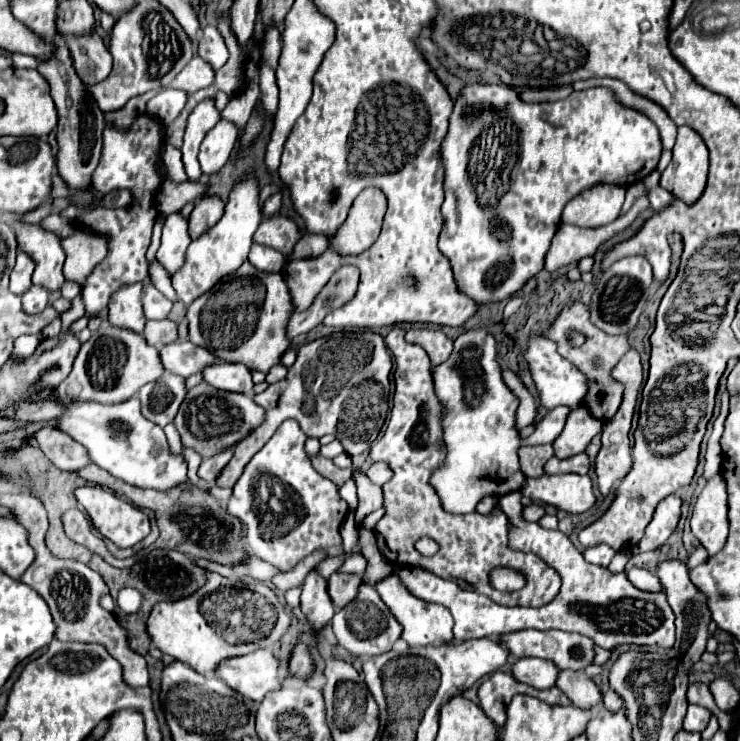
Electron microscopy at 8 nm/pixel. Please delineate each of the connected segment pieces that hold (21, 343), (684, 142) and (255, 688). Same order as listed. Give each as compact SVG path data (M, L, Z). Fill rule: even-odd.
M34 334L34 336L20 336L14 340L14 348L12 348L12 356L10 360L18 360L18 358L28 358L34 350L36 350L36 344L40 344L42 340L42 334Z
M688 126L678 128L672 160L662 172L662 186L686 204L694 204L706 186L708 148L698 132Z
M256 650L246 656L222 660L214 674L224 680L228 688L254 702L262 702L266 692L278 690L282 678L278 672L278 660L270 650Z

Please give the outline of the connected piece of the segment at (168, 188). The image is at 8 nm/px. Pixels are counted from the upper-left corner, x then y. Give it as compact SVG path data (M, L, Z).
M164 180L164 184L158 190L158 210L160 214L168 216L172 212L180 212L180 208L184 208L188 202L198 202L206 196L208 192L208 184L204 182L180 182L176 184L174 180Z

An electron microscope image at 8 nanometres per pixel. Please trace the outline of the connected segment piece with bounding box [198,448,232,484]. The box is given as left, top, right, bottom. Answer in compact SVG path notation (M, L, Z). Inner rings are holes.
M228 448L228 450L224 450L224 452L220 452L220 454L216 454L216 456L208 458L208 460L202 460L200 470L198 470L198 476L200 476L202 480L206 480L206 482L214 484L216 476L218 476L218 474L220 474L220 470L228 464L228 460L230 460L230 458L232 458L232 450Z

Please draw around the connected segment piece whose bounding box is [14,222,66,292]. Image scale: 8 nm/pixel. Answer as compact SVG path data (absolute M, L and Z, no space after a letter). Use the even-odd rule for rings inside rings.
M14 222L14 232L20 250L28 252L38 262L32 282L46 288L48 292L58 292L66 282L66 278L62 276L64 252L60 248L60 238L48 230L42 230L38 224L28 226L22 222Z

